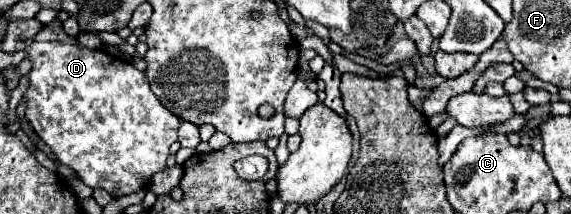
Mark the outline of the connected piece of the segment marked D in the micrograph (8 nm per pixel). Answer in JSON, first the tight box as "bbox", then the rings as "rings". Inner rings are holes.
{"bbox":[23,41,181,197],"rings":[[[33,41],[27,49],[27,59],[31,59],[33,67],[29,71],[29,87],[23,95],[27,99],[25,117],[53,155],[63,165],[75,169],[85,185],[93,189],[101,187],[111,193],[111,197],[123,197],[143,189],[149,179],[165,167],[169,147],[177,141],[181,119],[161,105],[147,77],[137,71],[133,63],[111,57],[101,49],[61,41]]]}

